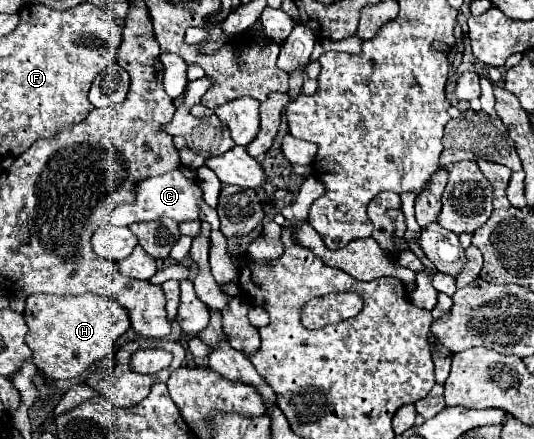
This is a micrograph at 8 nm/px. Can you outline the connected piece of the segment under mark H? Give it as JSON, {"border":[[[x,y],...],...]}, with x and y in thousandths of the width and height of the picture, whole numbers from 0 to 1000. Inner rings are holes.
{"border":[[[58,672],[43,708],[54,745],[51,786],[62,800],[62,827],[103,868],[155,854],[178,822],[189,822],[215,790],[215,777],[242,749],[242,713],[208,677],[185,672]]]}

